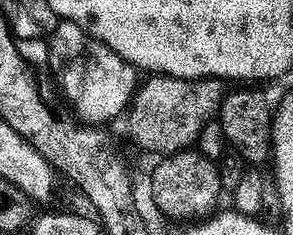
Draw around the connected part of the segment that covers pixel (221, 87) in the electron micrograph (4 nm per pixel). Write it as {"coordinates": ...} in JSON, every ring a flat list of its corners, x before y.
{"coordinates":[[150,74,146,79,127,108,130,135,143,150,154,151,157,157,192,148,203,125,218,118,227,94,226,84,219,79,180,79,170,75]]}

